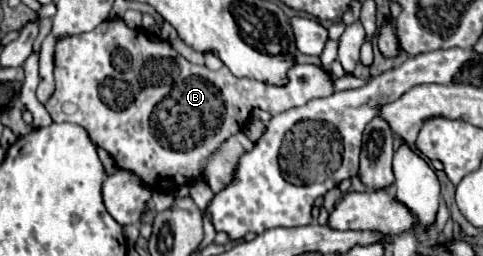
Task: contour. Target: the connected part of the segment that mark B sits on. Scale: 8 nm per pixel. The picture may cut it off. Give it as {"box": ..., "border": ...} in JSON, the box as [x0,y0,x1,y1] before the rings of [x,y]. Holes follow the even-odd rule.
{"box":[45,18,335,190],"border":[[[115,18],[115,20],[105,20],[105,22],[101,22],[101,24],[99,24],[95,30],[91,30],[91,32],[83,32],[83,34],[77,34],[77,36],[67,36],[67,38],[63,38],[63,40],[57,40],[57,44],[55,44],[55,92],[53,92],[53,96],[47,100],[45,108],[47,108],[47,112],[51,114],[53,122],[71,122],[71,124],[83,126],[83,128],[87,130],[87,134],[91,136],[91,140],[93,140],[95,144],[99,144],[101,148],[105,148],[105,150],[111,154],[111,158],[115,160],[115,164],[117,164],[119,168],[123,168],[123,170],[127,170],[127,172],[139,176],[147,188],[151,188],[151,190],[173,190],[173,188],[177,188],[177,186],[191,184],[193,180],[207,180],[207,178],[205,178],[205,166],[207,166],[209,156],[211,156],[229,136],[239,134],[239,132],[245,128],[245,124],[247,124],[247,120],[249,120],[249,116],[251,116],[251,112],[253,112],[255,108],[261,108],[261,110],[267,110],[267,112],[271,112],[271,114],[277,114],[277,112],[285,112],[285,110],[289,110],[289,108],[293,108],[293,106],[303,106],[303,104],[309,102],[311,98],[329,96],[329,94],[333,94],[333,92],[335,92],[335,88],[333,88],[333,78],[331,78],[331,74],[329,74],[327,70],[319,68],[319,66],[313,66],[313,64],[293,64],[293,66],[289,68],[289,72],[287,72],[287,84],[285,84],[285,86],[263,84],[263,82],[251,80],[251,78],[237,78],[237,76],[231,74],[231,70],[229,70],[227,66],[223,66],[223,68],[217,70],[217,72],[211,72],[211,70],[205,68],[205,66],[197,66],[197,64],[187,62],[179,52],[175,52],[175,50],[171,48],[169,42],[165,42],[165,40],[151,40],[145,30],[141,30],[141,28],[129,28],[121,18]],[[209,138],[213,138],[213,148],[205,148],[205,140],[209,140]]]}

